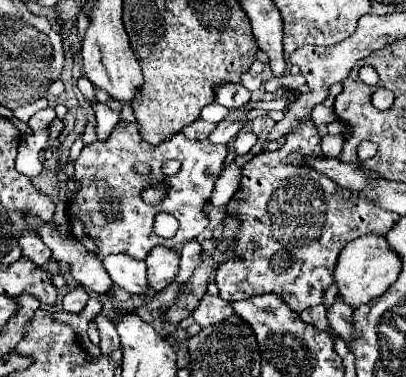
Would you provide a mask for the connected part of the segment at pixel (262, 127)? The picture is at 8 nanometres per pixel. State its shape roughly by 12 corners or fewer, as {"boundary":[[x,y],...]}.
{"boundary":[[270,117],[252,119],[252,131],[260,137],[254,153],[260,153],[276,121]]}

